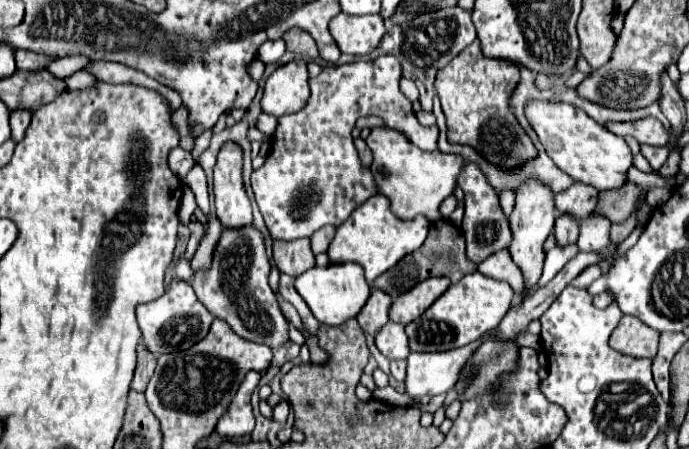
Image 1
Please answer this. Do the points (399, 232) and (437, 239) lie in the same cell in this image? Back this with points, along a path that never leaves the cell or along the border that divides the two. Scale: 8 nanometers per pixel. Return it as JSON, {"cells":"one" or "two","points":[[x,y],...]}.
{"cells":"two","points":[[389,271],[400,260],[403,260],[404,256],[416,252],[416,250],[419,250],[424,245],[431,228],[431,223]]}

